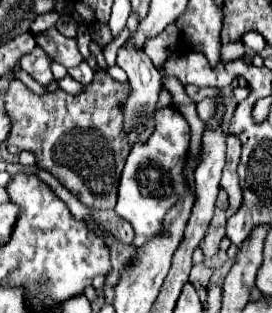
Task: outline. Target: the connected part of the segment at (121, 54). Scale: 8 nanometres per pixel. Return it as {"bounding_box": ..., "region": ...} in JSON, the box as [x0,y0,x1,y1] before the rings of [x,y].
{"bounding_box":[118,16,162,144],"region":[[[130,16],[130,18],[128,18],[130,38],[128,38],[126,44],[118,50],[118,66],[128,74],[128,82],[130,82],[130,86],[132,86],[130,98],[124,102],[124,130],[128,132],[130,144],[134,144],[134,142],[146,142],[146,138],[152,134],[152,114],[154,114],[154,110],[156,110],[158,92],[160,92],[160,88],[162,88],[160,72],[156,70],[156,66],[152,64],[152,60],[144,54],[144,50],[136,50],[134,42],[132,42],[132,34],[136,34],[136,26],[138,26],[138,18],[136,18],[136,16]]]}

